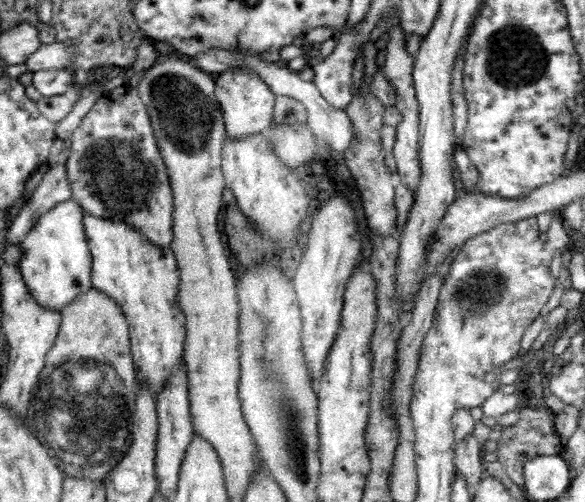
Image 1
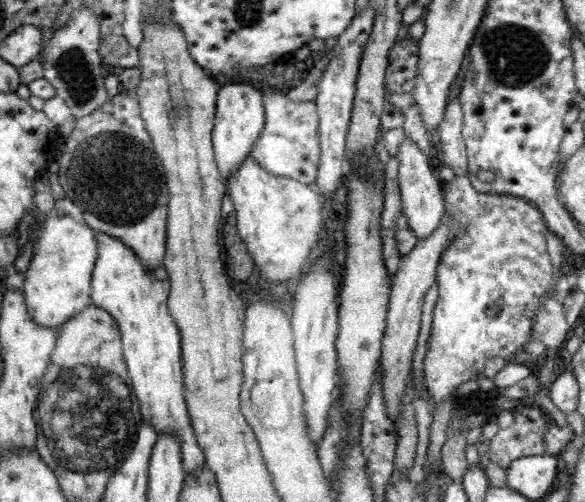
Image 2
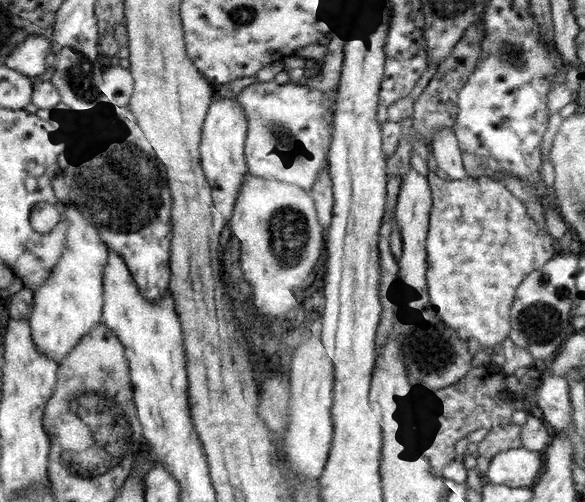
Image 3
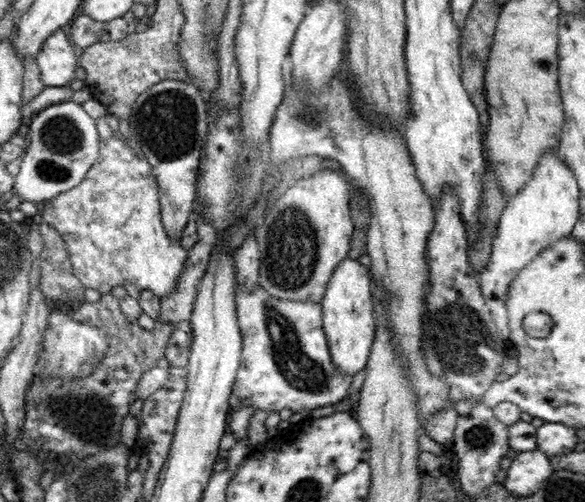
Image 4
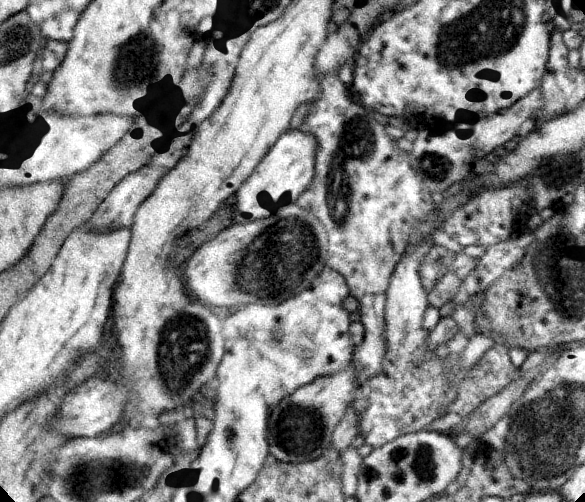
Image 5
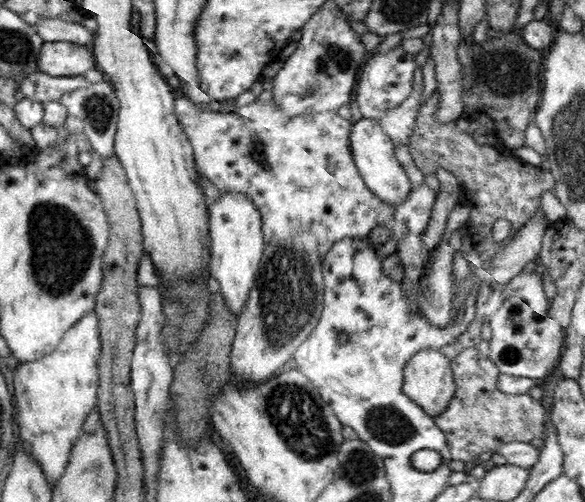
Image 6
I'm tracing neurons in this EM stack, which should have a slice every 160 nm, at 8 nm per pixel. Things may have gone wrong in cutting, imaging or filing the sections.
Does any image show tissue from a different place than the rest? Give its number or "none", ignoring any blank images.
none

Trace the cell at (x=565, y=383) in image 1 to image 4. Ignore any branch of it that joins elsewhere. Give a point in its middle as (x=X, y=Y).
(x=57, y=63)

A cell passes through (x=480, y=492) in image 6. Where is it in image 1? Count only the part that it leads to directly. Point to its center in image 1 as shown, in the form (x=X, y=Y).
(x=544, y=478)

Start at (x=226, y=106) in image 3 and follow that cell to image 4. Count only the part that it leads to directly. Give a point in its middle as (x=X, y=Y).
(x=347, y=305)

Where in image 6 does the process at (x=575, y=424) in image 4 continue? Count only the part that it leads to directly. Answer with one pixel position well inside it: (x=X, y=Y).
(x=44, y=234)

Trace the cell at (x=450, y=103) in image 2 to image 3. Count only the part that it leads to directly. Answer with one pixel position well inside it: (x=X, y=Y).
(x=444, y=145)

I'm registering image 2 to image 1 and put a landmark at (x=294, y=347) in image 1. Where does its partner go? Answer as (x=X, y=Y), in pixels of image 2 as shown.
(x=294, y=347)

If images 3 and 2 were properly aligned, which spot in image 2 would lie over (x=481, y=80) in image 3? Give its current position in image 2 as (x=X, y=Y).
(x=487, y=86)

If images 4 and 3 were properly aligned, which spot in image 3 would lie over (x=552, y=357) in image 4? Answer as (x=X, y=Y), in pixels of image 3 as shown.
(x=25, y=186)

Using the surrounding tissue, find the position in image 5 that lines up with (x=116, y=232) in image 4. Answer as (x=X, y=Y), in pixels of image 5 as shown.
(x=421, y=378)

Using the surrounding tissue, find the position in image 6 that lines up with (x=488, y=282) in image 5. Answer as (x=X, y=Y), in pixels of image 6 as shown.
(x=440, y=119)

